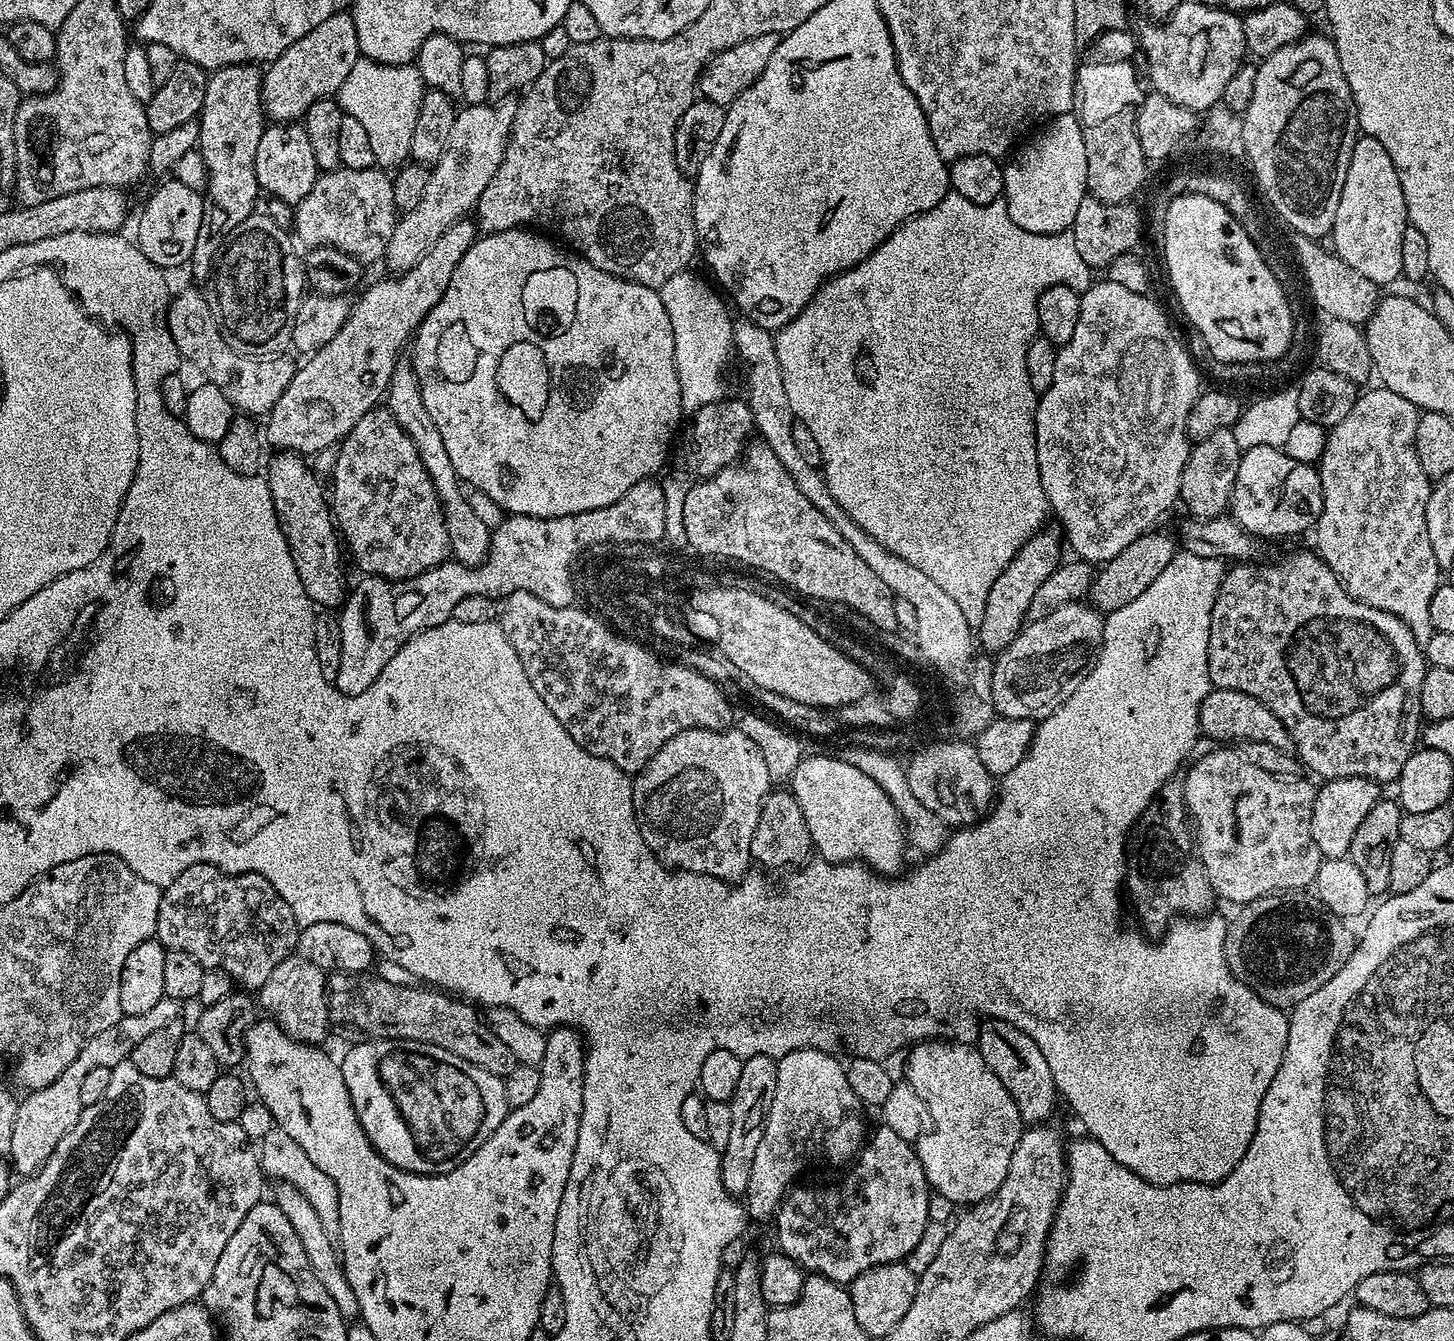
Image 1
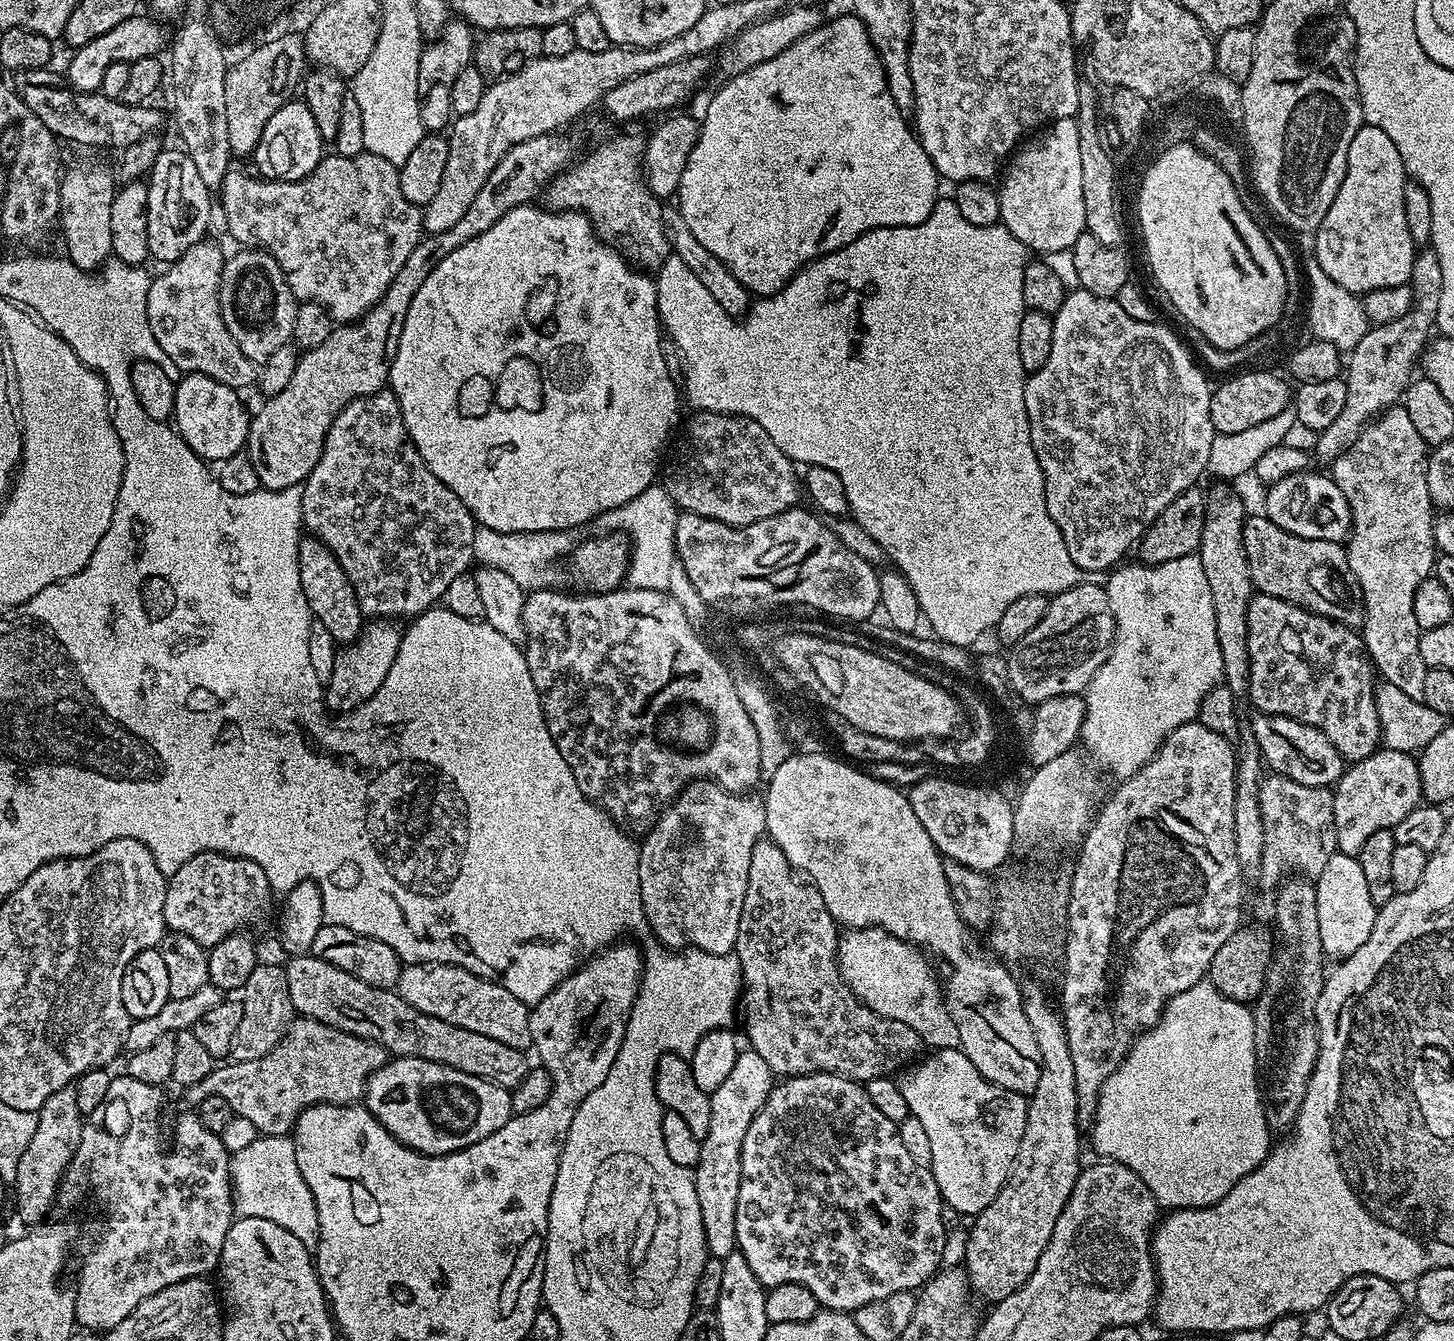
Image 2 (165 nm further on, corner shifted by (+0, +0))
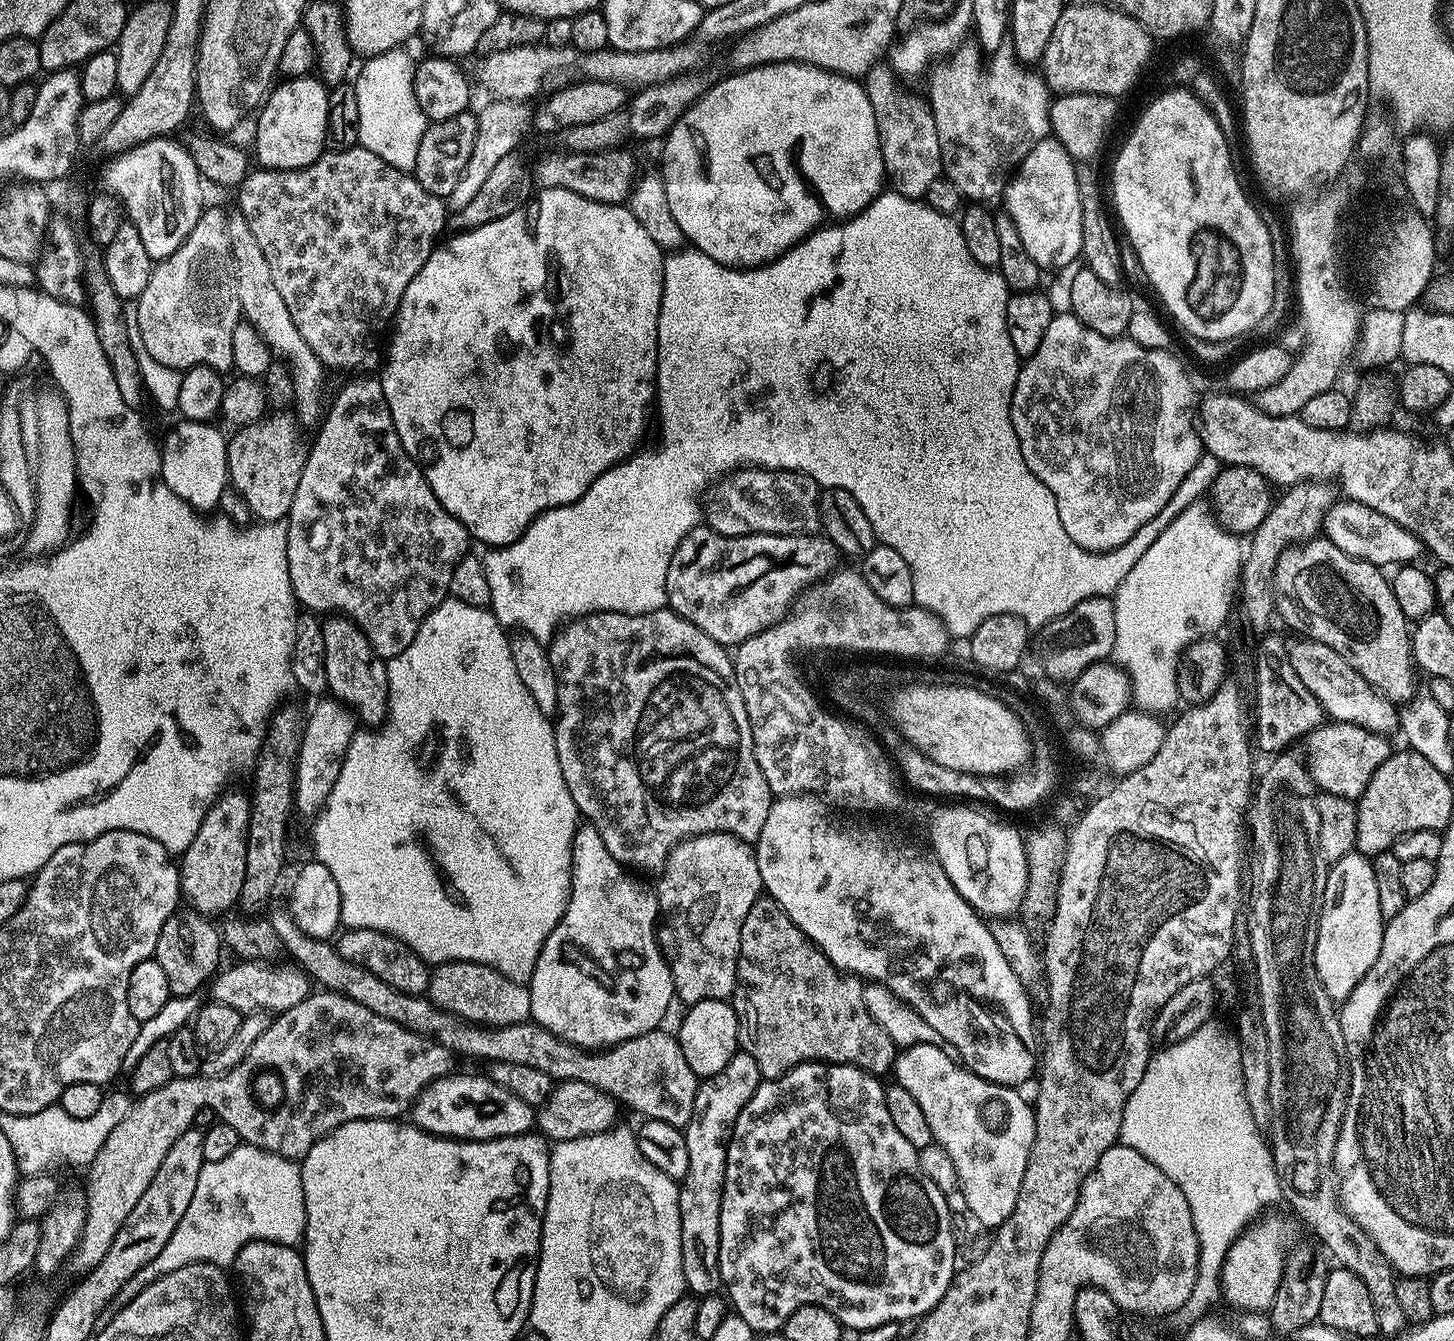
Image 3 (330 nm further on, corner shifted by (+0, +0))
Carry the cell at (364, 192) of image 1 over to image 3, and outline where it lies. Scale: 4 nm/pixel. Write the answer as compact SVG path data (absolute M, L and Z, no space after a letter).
M359 146L348 148L344 152L325 151L323 156L319 156L313 164L305 168L294 170L260 168L249 171L247 178L239 186L238 195L240 195L238 210L246 218L246 226L250 226L258 246L262 246L262 254L266 254L266 262L270 262L270 274L274 278L274 286L282 297L282 302L286 302L286 310L290 310L290 318L294 318L294 326L298 326L298 334L302 334L306 346L314 350L316 357L328 370L356 368L375 350L376 343L384 332L384 324L393 323L396 311L400 308L402 294L406 294L406 286L410 286L414 274L422 270L426 258L430 258L430 254L438 246L438 241L441 239L440 231L445 231L446 228L446 204L441 197L422 190L415 175L390 166L390 162L382 162L378 154L370 154L370 150Z

